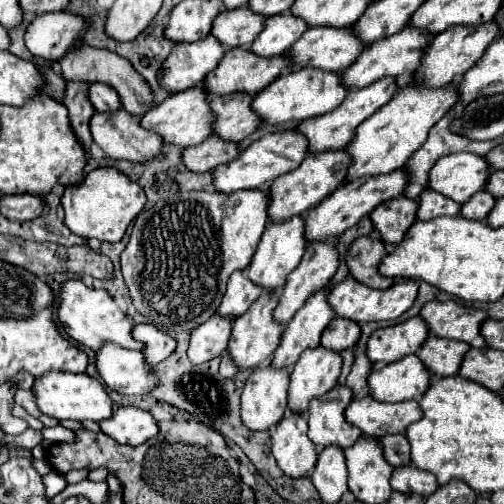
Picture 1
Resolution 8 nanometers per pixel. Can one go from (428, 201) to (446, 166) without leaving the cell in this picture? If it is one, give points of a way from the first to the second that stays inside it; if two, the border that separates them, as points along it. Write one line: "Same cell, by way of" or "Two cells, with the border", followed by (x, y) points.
Two cells, with the border (427, 188), (429, 188), (431, 191), (441, 193), (442, 196), (448, 197), (450, 200), (453, 200), (455, 201), (455, 203), (461, 205)

